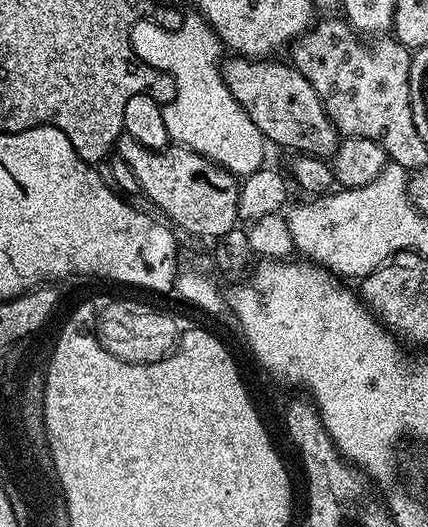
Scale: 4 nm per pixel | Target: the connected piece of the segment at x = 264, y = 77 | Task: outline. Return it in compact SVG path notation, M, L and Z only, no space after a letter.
M239 55L230 58L228 65L226 63L226 80L230 87L230 95L238 99L238 103L254 119L254 127L262 131L265 142L281 145L284 149L294 149L293 152L313 156L331 158L335 153L339 142L340 133L336 126L325 113L321 100L318 99L314 87L296 68L291 64L276 61L280 59L253 59L251 57L241 57Z

